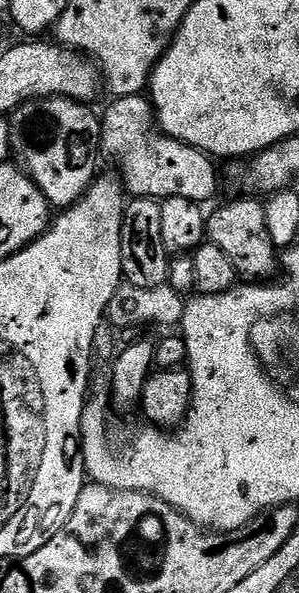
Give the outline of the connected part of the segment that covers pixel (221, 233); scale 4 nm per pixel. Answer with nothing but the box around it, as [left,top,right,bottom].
[205,198,279,282]

